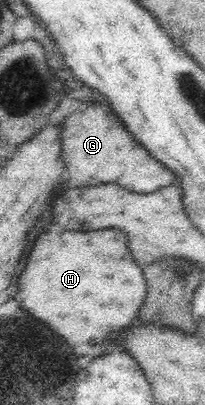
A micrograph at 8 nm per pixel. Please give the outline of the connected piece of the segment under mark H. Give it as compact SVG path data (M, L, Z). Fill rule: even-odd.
M118 229L99 231L63 231L61 235L43 233L27 255L27 265L19 277L19 291L23 295L21 307L25 307L33 317L47 323L55 333L59 333L77 355L103 355L105 349L113 347L111 337L119 331L129 329L139 313L147 285L141 267L135 263L129 251L129 238Z

